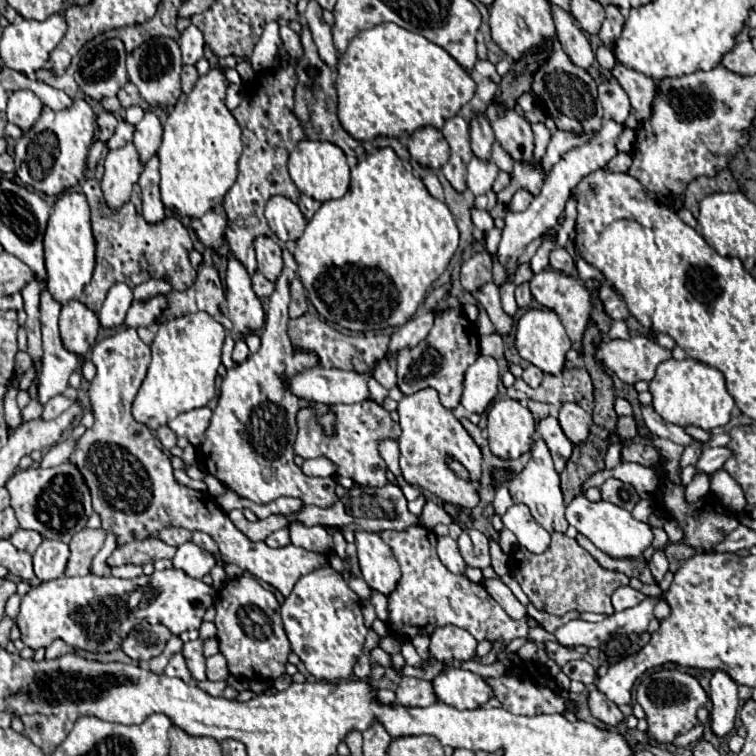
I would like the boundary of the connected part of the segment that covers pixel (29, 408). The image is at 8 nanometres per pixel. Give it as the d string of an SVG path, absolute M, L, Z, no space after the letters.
M33 384L31 388L29 388L29 394L31 394L31 402L21 410L23 412L23 422L27 422L27 420L33 420L33 418L39 418L41 416L41 412L43 412L43 408L39 406L39 402L35 400L35 392L37 392L37 384Z

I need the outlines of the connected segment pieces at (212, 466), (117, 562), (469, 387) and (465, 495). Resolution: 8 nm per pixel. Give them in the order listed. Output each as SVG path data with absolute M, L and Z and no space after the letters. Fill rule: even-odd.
M285 248L282 249L282 258L283 269L275 282L275 292L269 298L269 312L261 332L261 348L243 364L235 364L235 368L227 370L227 376L221 384L219 404L213 410L211 424L205 432L205 442L197 450L197 460L207 474L213 474L227 488L251 502L269 504L279 496L293 496L303 504L325 508L337 500L333 478L307 478L293 462L297 410L303 406L313 406L325 428L325 434L333 432L333 416L325 404L301 400L293 396L285 384L289 376L315 366L317 358L315 354L293 352L287 336L289 284L297 276L297 263Z
M149 536L143 540L131 540L123 546L117 546L115 552L107 558L107 566L123 566L123 564L143 566L159 558L173 558L175 552L177 552L175 546L165 544L157 536Z
M479 356L465 372L461 404L469 412L483 414L489 402L497 396L499 366L491 356Z
M423 388L415 394L403 396L399 400L397 406L399 412L399 426L401 426L401 436L399 436L399 448L401 448L401 470L403 470L403 478L413 484L419 486L431 494L435 494L437 498L441 498L443 502L449 504L457 504L463 508L473 508L479 502L477 490L479 490L479 480L481 480L481 450L479 446L473 442L473 438L467 434L467 430L463 428L463 424L453 416L451 410L447 410L441 402L439 402L439 394L435 394L433 388ZM445 456L455 458L457 462L461 462L469 474L471 480L459 480L445 464Z

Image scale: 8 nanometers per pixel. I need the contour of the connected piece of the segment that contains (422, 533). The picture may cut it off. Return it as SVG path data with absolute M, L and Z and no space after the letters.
M411 526L403 532L393 532L393 530L381 532L381 538L391 546L401 566L401 578L395 590L387 596L389 598L387 626L391 634L397 636L397 640L399 638L409 640L411 632L421 636L431 636L435 628L453 624L467 630L477 642L489 640L491 644L495 644L495 640L501 640L501 648L497 650L497 660L503 660L509 654L507 644L519 636L529 634L527 617L523 620L509 618L505 610L487 594L483 584L475 584L463 574L453 574L441 564L435 552L437 546L435 532L427 530L425 526Z

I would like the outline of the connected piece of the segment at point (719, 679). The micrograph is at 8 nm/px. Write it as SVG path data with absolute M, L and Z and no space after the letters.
M721 670L713 672L711 678L711 730L715 736L723 738L727 736L735 726L735 716L739 708L739 696L737 696L737 684Z

